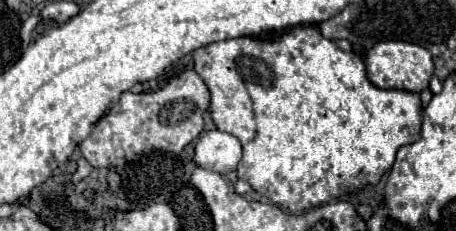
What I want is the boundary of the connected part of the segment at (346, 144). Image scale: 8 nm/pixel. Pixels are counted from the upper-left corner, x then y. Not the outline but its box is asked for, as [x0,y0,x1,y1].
[194,26,422,212]

